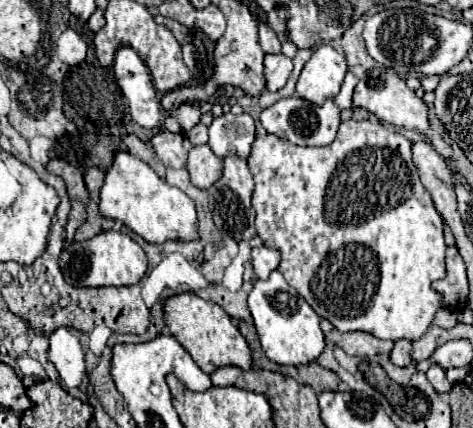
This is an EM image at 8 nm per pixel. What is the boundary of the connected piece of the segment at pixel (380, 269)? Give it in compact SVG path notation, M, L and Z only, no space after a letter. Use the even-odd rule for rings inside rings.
M370 117L366 121L342 121L336 133L336 139L326 145L326 147L298 147L292 145L290 141L282 141L272 135L256 137L252 143L252 151L248 155L248 167L250 173L254 175L254 195L252 195L252 207L256 209L256 229L258 237L264 241L266 247L278 249L282 255L282 261L278 265L278 271L284 275L284 279L298 291L300 297L306 299L306 303L324 319L328 319L338 331L366 331L378 339L408 339L414 341L432 325L436 311L440 309L440 295L430 287L432 281L442 279L446 275L446 265L444 265L444 253L446 253L446 243L444 243L444 233L442 233L442 217L434 209L432 199L428 191L422 187L420 177L416 173L416 167L412 163L410 155L410 141L398 133L396 129L384 127L378 119ZM324 277L326 285L330 285L332 295L328 289L324 291Z

